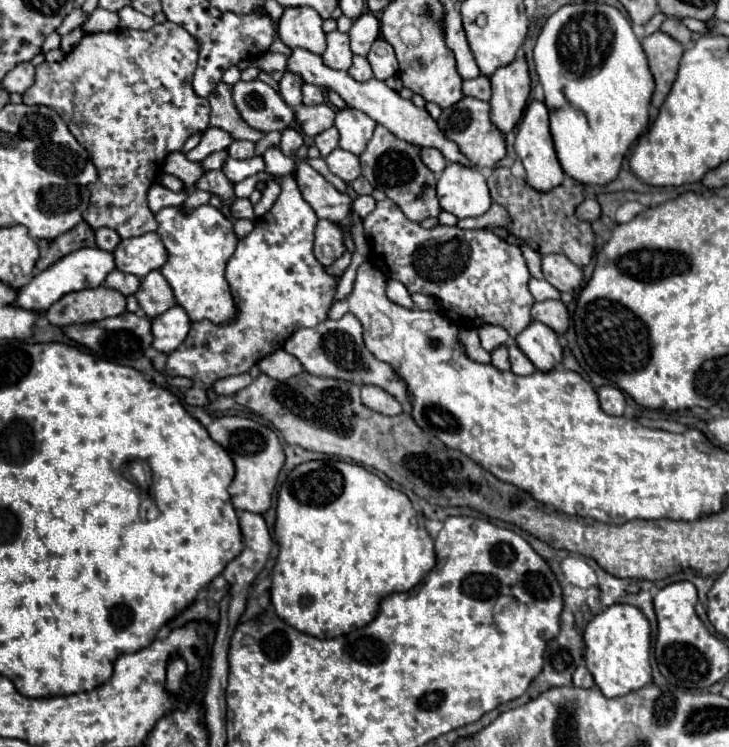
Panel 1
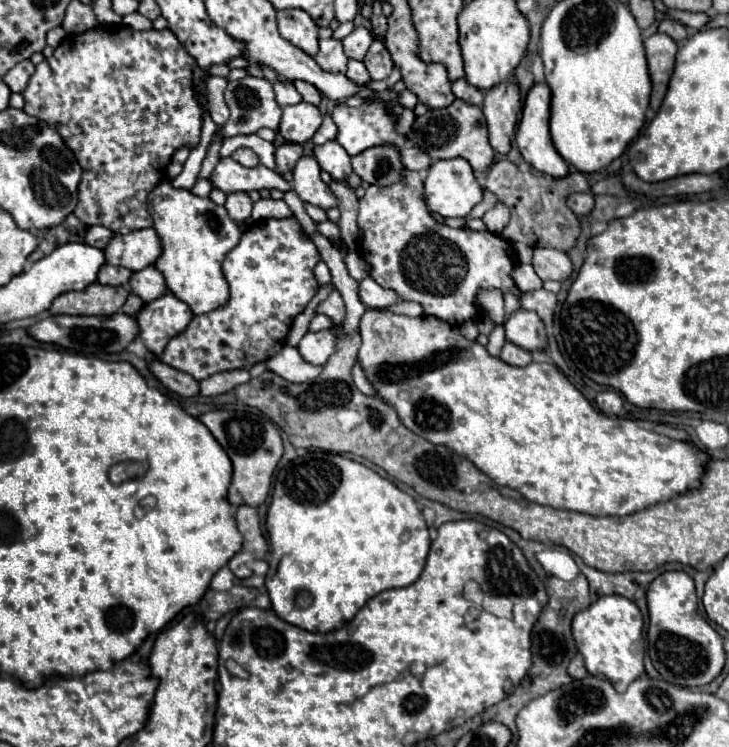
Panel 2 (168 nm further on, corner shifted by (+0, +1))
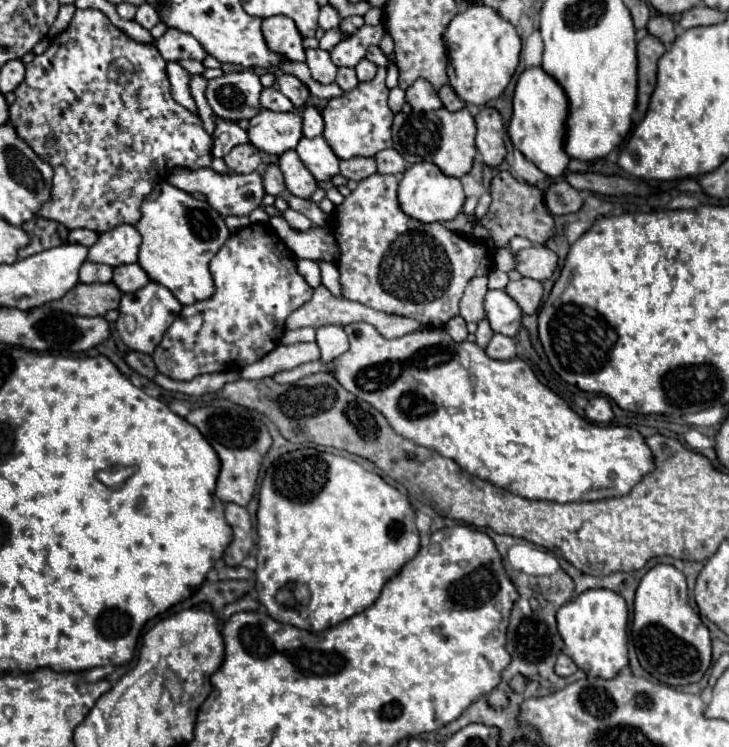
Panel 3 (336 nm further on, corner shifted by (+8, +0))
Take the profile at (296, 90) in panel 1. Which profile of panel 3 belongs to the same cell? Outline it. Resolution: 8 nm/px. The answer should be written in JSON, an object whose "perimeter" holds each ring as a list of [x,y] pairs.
{"perimeter":[[[264,87],[262,89],[262,97],[260,97],[262,107],[272,109],[272,111],[292,111],[294,105],[290,103],[290,99],[286,95],[282,95],[278,89],[274,87]]]}

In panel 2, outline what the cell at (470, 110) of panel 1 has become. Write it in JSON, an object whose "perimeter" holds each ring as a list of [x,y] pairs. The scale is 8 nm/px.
{"perimeter":[[[454,100],[448,108],[428,110],[424,116],[418,116],[408,134],[408,140],[412,146],[418,146],[420,150],[424,150],[432,160],[460,156],[470,162],[474,172],[482,172],[494,162],[494,150],[488,144],[484,114],[478,106],[470,106],[464,100]]]}

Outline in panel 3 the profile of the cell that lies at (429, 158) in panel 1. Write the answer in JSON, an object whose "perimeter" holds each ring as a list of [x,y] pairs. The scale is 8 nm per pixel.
{"perimeter":[[[386,149],[378,151],[376,163],[378,163],[378,173],[382,175],[402,175],[406,171],[406,161],[396,149]]]}

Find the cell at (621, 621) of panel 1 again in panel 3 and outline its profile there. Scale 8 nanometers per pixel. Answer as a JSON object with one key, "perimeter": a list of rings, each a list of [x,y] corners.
{"perimeter":[[[588,589],[562,605],[556,619],[566,655],[584,673],[594,671],[602,679],[614,679],[628,665],[628,607],[618,593],[610,589]]]}

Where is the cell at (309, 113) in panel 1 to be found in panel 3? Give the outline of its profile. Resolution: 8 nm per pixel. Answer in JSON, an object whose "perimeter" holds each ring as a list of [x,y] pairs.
{"perimeter":[[[262,109],[254,119],[250,119],[250,143],[270,155],[282,155],[296,149],[302,139],[302,115],[298,111],[278,113]]]}

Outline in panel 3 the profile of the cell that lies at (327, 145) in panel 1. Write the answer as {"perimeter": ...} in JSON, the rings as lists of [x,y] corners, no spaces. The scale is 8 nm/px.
{"perimeter":[[[304,107],[302,119],[304,119],[304,125],[302,125],[304,137],[312,139],[312,137],[322,135],[322,131],[324,131],[324,119],[322,119],[322,115],[314,107]]]}

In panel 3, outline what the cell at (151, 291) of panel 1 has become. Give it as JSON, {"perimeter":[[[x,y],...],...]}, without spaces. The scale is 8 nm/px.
{"perimeter":[[[132,263],[132,265],[114,267],[114,279],[112,279],[112,283],[122,293],[134,293],[134,291],[146,287],[150,283],[150,277],[146,275],[146,271],[138,263]]]}

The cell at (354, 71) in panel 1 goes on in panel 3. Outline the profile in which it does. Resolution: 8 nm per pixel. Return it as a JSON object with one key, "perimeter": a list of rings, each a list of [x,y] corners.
{"perimeter":[[[340,67],[340,69],[338,69],[336,83],[338,83],[338,85],[344,89],[344,91],[352,91],[352,89],[358,85],[356,71],[354,71],[352,67]]]}

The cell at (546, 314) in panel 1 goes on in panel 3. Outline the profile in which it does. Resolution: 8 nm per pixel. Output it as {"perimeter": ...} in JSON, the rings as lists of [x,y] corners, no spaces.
{"perimeter":[[[522,277],[520,281],[510,281],[506,293],[520,305],[526,315],[534,315],[542,301],[542,287],[534,279]]]}

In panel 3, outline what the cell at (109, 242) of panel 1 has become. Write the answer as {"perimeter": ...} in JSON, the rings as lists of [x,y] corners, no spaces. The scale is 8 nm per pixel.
{"perimeter":[[[74,229],[70,231],[70,243],[80,243],[84,247],[92,247],[98,241],[98,233],[90,229]]]}

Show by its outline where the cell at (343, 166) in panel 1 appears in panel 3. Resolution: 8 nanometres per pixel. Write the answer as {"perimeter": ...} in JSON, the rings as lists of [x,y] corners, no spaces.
{"perimeter":[[[302,137],[296,147],[296,153],[300,155],[302,163],[308,167],[316,181],[330,181],[334,175],[340,173],[340,159],[334,155],[332,147],[326,143],[324,137]]]}

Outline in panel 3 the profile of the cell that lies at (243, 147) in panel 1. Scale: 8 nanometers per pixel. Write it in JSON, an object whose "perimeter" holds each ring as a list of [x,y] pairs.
{"perimeter":[[[242,145],[242,147],[234,147],[234,151],[230,151],[226,157],[224,157],[228,169],[232,173],[240,173],[240,175],[246,175],[246,173],[252,173],[258,163],[260,163],[260,153],[254,145]]]}

